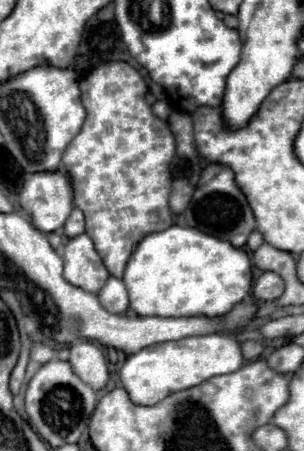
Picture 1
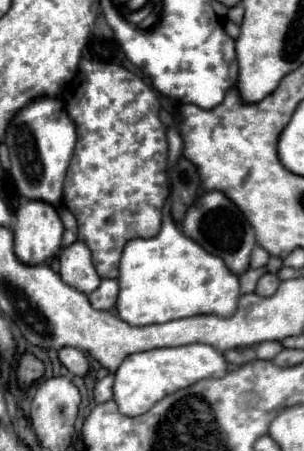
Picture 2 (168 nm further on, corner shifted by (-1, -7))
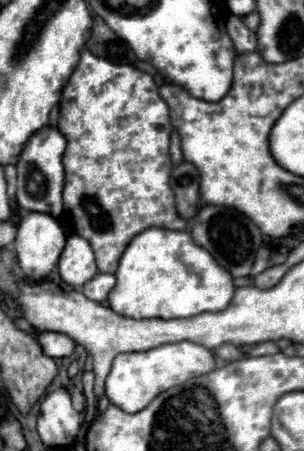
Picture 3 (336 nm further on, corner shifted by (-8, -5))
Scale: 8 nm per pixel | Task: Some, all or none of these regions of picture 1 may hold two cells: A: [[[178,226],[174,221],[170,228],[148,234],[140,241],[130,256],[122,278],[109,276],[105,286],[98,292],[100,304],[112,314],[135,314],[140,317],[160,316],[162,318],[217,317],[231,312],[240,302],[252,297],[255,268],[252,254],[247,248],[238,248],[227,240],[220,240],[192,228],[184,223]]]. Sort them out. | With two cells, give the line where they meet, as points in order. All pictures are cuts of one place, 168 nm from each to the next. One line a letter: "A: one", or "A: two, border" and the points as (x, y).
A: two, border (121, 278), (126, 288), (131, 311)

